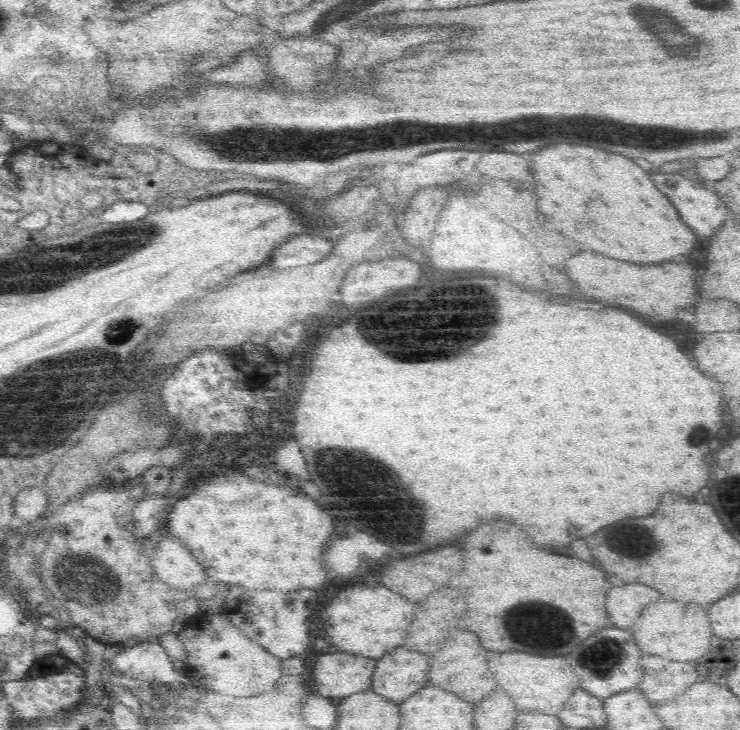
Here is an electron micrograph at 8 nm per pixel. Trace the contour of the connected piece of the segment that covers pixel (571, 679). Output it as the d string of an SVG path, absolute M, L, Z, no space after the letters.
M504 652L490 660L498 684L520 711L540 711L544 714L561 714L571 696L579 690L581 682L564 656L548 658L524 652Z

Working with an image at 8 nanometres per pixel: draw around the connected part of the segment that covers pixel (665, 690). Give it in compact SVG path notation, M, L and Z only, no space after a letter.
M658 655L644 656L640 659L643 672L640 690L646 694L650 702L668 700L680 690L688 690L692 686L692 664L674 663Z

